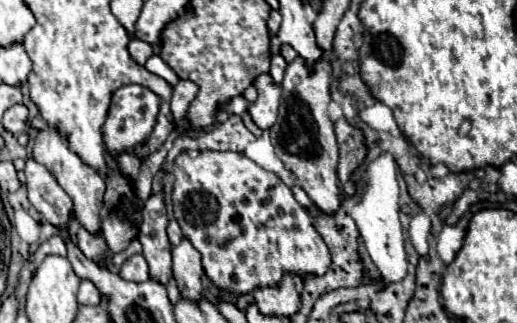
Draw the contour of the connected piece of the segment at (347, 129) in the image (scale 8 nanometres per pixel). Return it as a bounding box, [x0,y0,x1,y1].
[335,117,367,195]

